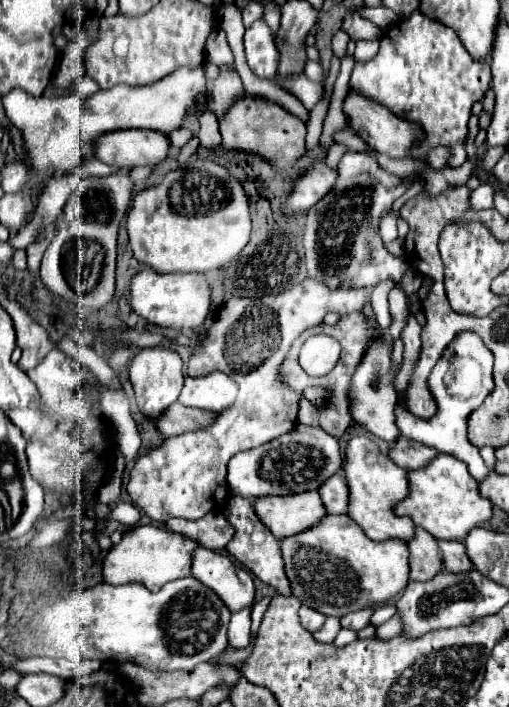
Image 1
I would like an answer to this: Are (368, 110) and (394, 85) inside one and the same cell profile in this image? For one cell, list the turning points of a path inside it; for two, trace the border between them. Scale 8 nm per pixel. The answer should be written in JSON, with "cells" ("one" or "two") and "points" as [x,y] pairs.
{"cells":"two","points":[[349,89],[359,90],[367,98],[377,99],[379,102],[382,102],[382,105],[391,109],[397,116],[400,116],[400,119],[413,123]]}

